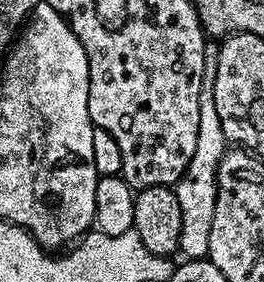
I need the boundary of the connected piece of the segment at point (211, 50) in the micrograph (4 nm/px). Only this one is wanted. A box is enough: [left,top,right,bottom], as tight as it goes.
[176,43,226,259]

